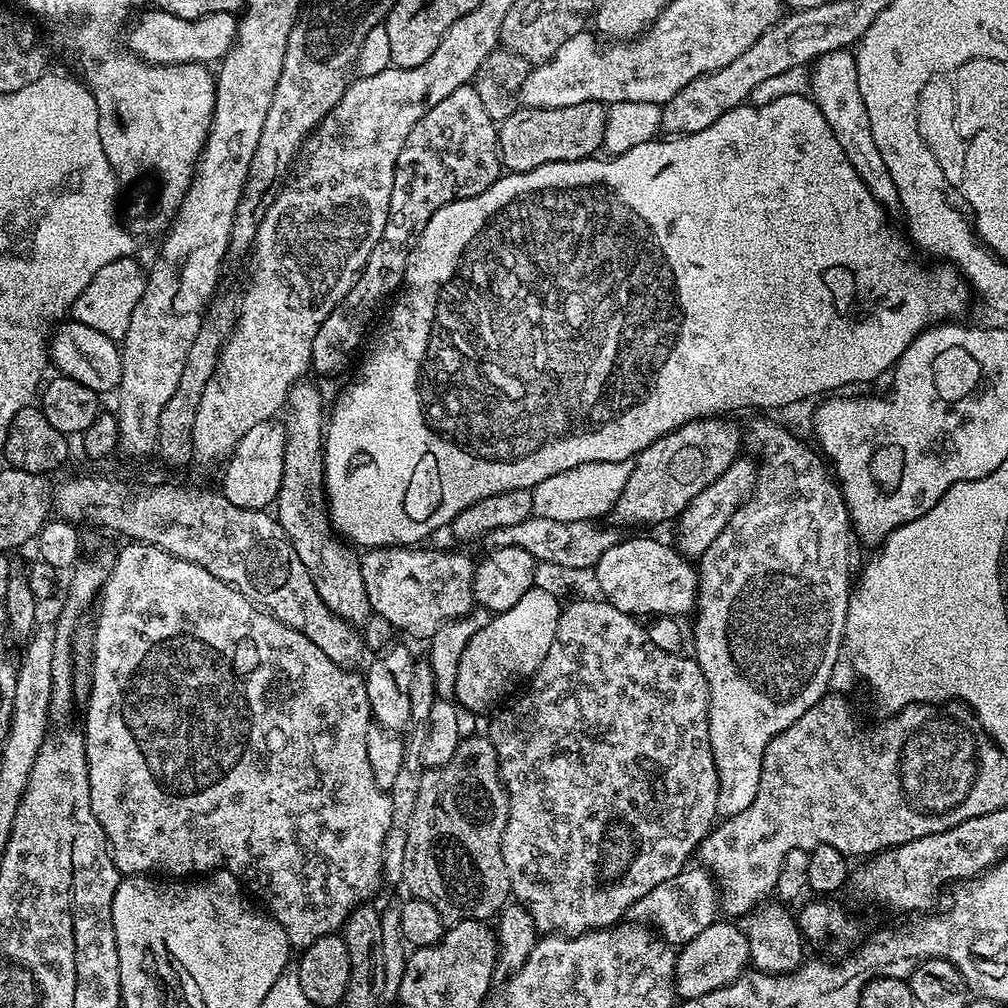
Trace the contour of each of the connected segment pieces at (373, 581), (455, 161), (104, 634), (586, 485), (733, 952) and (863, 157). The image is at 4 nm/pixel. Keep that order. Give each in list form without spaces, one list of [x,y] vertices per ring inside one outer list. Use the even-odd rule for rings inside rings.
[[[432,546],[369,548],[360,556],[360,569],[366,582],[366,594],[372,599],[373,613],[386,618],[393,629],[405,628],[412,636],[431,638],[444,624],[473,611],[476,595],[472,583],[476,569],[474,560],[463,556],[460,550],[437,550]]]
[[[472,86],[454,90],[438,106],[434,106],[410,130],[410,138],[406,138],[406,146],[402,146],[402,154],[398,154],[398,162],[394,170],[394,190],[390,194],[388,211],[392,214],[392,224],[386,222],[388,228],[387,243],[378,238],[376,247],[370,254],[366,266],[350,286],[346,298],[318,326],[318,334],[314,334],[314,350],[312,351],[313,373],[320,376],[336,376],[352,360],[352,355],[360,348],[364,340],[364,331],[376,312],[376,307],[397,291],[403,283],[403,272],[400,266],[407,264],[402,257],[415,237],[430,222],[430,218],[442,206],[455,200],[474,198],[486,191],[495,180],[502,175],[500,149],[497,148],[497,125],[482,108],[482,101]],[[386,251],[392,256],[387,258]]]
[[[128,542],[125,545],[120,553],[115,553],[114,561],[108,571],[108,581],[104,584],[102,595],[98,600],[100,617],[96,620],[96,641],[92,644],[92,693],[88,696],[88,717],[85,718],[84,725],[82,725],[84,741],[86,742],[86,754],[88,755],[92,813],[96,815],[102,830],[106,834],[114,866],[124,876],[163,874],[168,878],[192,878],[195,877],[192,876],[195,872],[205,871],[204,873],[207,873],[213,866],[223,866],[227,872],[236,876],[236,879],[249,893],[251,893],[250,891],[257,892],[260,895],[261,902],[268,904],[269,909],[267,908],[267,911],[272,919],[279,922],[282,930],[286,930],[286,938],[293,949],[309,948],[318,938],[339,933],[350,913],[359,904],[369,903],[373,899],[371,896],[379,890],[380,884],[382,885],[384,843],[388,837],[391,822],[392,799],[375,782],[366,750],[367,730],[369,725],[373,723],[373,718],[370,698],[366,694],[364,676],[361,673],[356,673],[356,670],[351,667],[326,658],[326,654],[322,654],[322,650],[318,650],[318,646],[314,646],[314,642],[310,642],[310,638],[306,638],[306,634],[278,622],[263,608],[257,608],[252,601],[247,600],[238,589],[232,588],[218,578],[214,578],[214,574],[210,574],[210,570],[202,570],[202,566],[198,566],[194,562],[186,562],[177,556],[171,556],[161,548],[155,548],[152,544]]]
[[[632,460],[616,462],[586,462],[582,466],[574,466],[572,470],[562,470],[562,474],[554,474],[546,478],[546,482],[538,482],[531,489],[532,515],[552,518],[557,522],[578,522],[601,518],[615,509],[622,490],[626,490],[626,482],[630,482]]]
[[[717,922],[702,930],[700,934],[683,945],[676,956],[673,987],[681,999],[693,1000],[703,994],[712,993],[730,981],[734,981],[747,969],[751,956],[747,933],[734,922]]]
[[[839,48],[830,54],[819,56],[810,68],[810,96],[820,107],[822,118],[826,118],[834,138],[838,138],[842,154],[850,158],[850,166],[854,166],[858,178],[866,182],[866,190],[874,194],[874,198],[885,210],[899,209],[898,186],[894,186],[894,178],[890,178],[890,170],[886,170],[886,162],[882,162],[882,154],[870,130],[870,114],[866,114],[866,106],[862,102],[855,55]]]

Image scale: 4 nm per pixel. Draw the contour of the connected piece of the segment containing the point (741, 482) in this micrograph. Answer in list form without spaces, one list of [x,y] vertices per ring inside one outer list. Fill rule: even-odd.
[[[741,455],[735,460],[726,470],[726,474],[722,474],[717,480],[710,482],[710,486],[706,486],[706,490],[702,490],[702,494],[695,496],[680,513],[678,523],[675,525],[677,528],[674,547],[689,560],[699,561],[706,546],[710,546],[710,542],[714,542],[714,538],[718,538],[718,534],[722,534],[722,530],[726,530],[732,515],[752,495],[756,487],[758,464],[751,455],[748,455],[749,457],[747,455]]]

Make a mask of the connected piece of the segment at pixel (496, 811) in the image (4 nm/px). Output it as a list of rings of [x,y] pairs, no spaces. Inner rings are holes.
[[[465,735],[458,750],[454,750],[454,758],[450,758],[446,766],[427,769],[420,780],[406,834],[403,887],[408,887],[415,899],[430,902],[445,925],[451,926],[463,920],[491,921],[512,896],[506,862],[502,858],[502,838],[508,821],[508,792],[500,776],[500,763],[494,746],[487,735]]]

